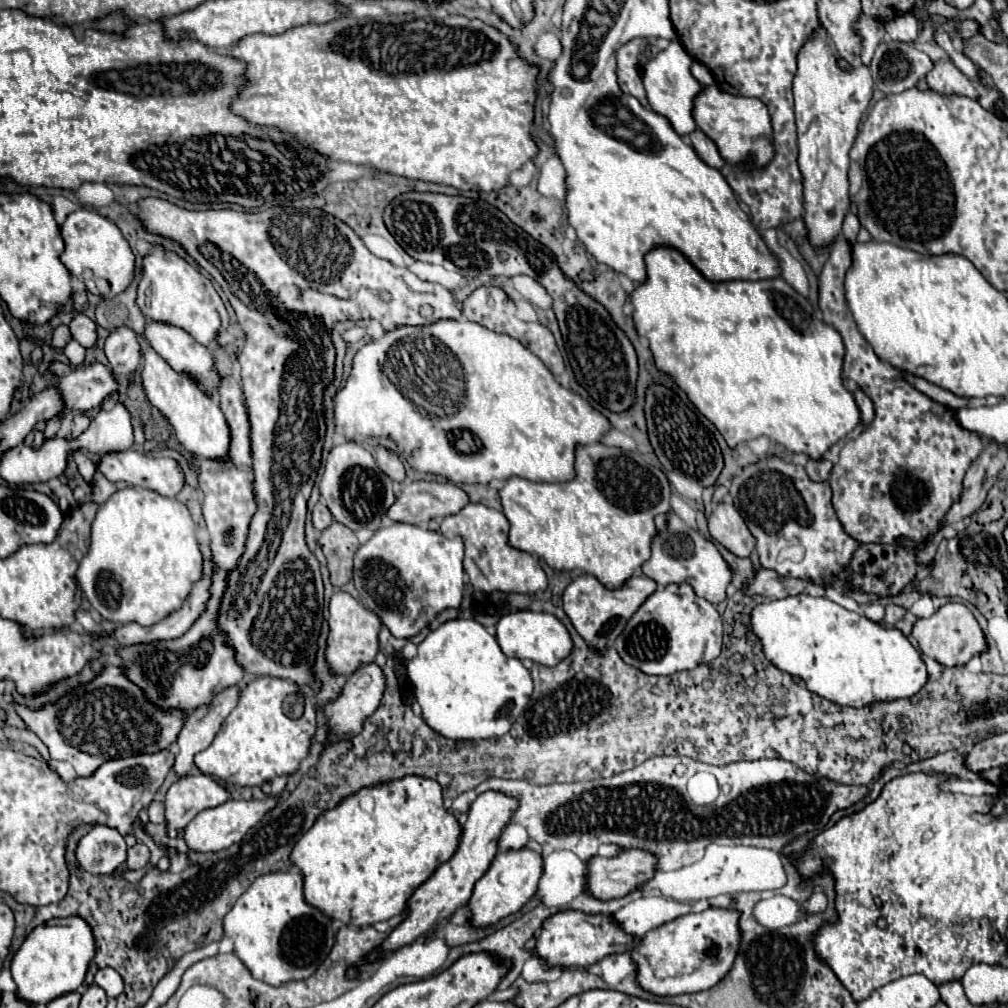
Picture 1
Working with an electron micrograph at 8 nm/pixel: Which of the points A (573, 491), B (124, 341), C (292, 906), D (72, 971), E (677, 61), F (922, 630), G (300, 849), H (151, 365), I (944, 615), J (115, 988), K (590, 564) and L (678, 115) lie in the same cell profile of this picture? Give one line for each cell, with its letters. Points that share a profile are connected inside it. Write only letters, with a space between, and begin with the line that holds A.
A K
B
C
D
E L
F I
G
H
J

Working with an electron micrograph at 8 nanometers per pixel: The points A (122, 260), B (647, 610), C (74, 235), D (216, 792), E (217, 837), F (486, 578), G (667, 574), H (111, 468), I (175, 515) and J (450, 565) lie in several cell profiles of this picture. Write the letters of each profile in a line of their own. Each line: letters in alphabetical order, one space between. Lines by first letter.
A C
B
D
E
F
G
H
I
J

